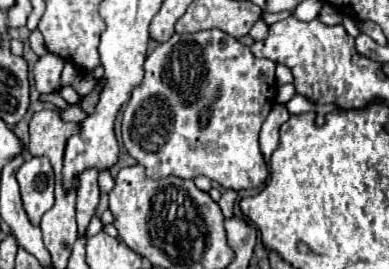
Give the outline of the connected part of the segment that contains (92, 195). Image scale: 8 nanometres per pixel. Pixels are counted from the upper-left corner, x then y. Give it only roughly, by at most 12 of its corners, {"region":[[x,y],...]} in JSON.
{"region":[[98,169],[80,173],[76,199],[78,233],[96,213]]}

